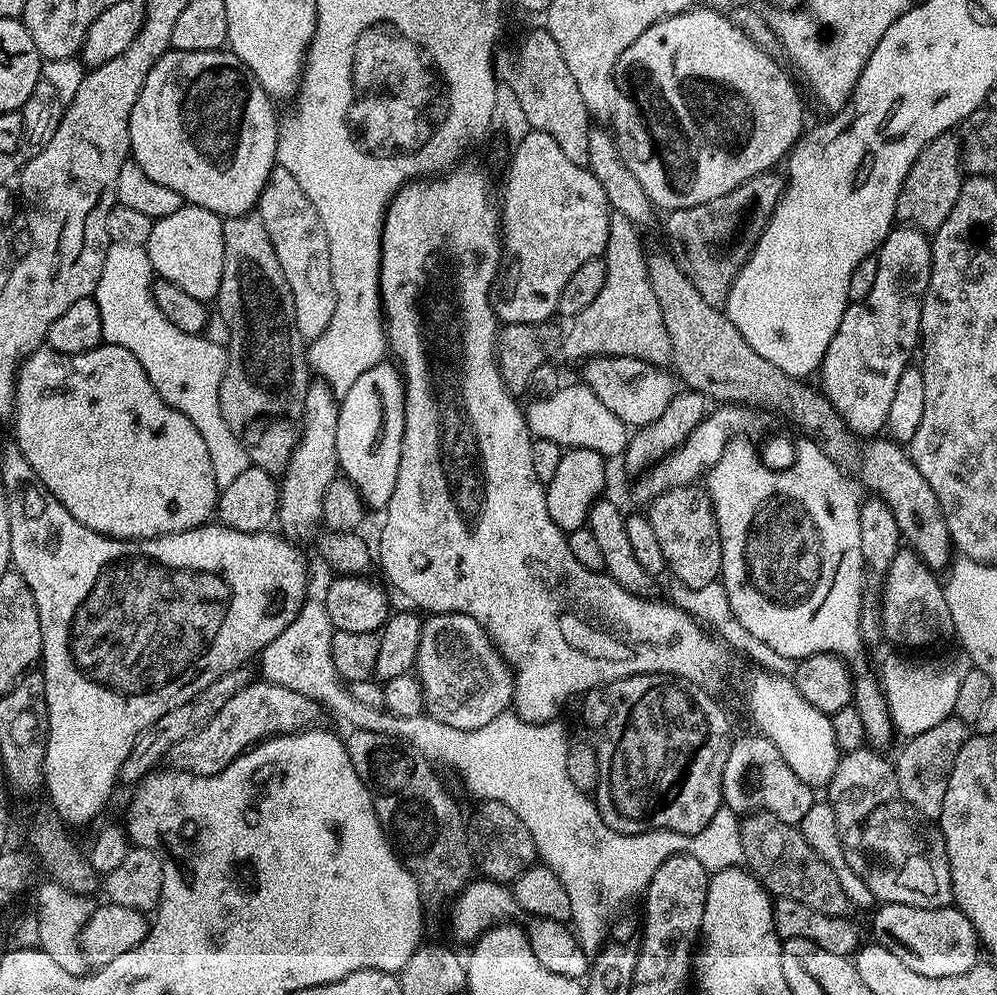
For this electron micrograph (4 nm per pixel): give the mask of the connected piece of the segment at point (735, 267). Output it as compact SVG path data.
M776 170L763 172L742 182L742 186L730 190L730 194L714 198L714 202L673 208L667 213L668 221L664 224L664 232L668 235L667 247L686 278L710 306L723 309L727 305L734 278L752 255L756 241L764 232L766 218L772 215L780 195L784 193L786 180L778 173Z

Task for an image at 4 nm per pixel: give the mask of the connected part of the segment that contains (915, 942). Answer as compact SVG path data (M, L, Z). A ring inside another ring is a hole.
M881 903L872 914L871 939L890 950L890 954L895 954L904 965L910 966L910 970L926 974L926 978L954 978L958 974L966 974L966 970L981 959L980 938L970 918L955 906L919 908Z

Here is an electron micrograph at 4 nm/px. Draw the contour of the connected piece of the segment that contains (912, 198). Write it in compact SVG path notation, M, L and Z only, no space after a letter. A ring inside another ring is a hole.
M943 132L926 146L926 150L922 150L922 154L918 154L914 166L910 166L910 174L906 174L906 182L902 182L902 190L898 194L896 220L919 228L925 234L936 233L942 222L946 222L946 214L954 210L954 202L958 202L965 179L959 135Z

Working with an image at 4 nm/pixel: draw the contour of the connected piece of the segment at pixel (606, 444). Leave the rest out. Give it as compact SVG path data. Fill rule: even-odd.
M577 382L569 386L561 386L557 392L543 398L536 398L531 401L532 405L527 405L526 415L528 418L528 431L538 440L549 440L555 444L559 444L561 449L585 448L586 450L594 450L601 452L605 458L623 457L624 450L628 446L628 437L630 435L629 425L623 424L618 417L610 414L610 410L606 410L606 406L602 406L602 402L598 402L598 398L594 395L591 388L583 382Z

